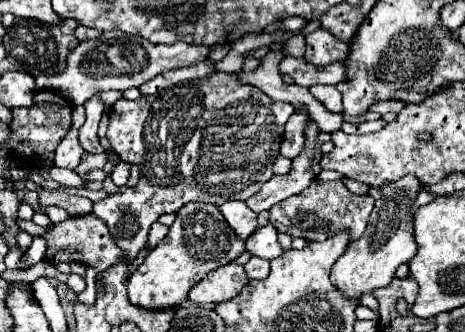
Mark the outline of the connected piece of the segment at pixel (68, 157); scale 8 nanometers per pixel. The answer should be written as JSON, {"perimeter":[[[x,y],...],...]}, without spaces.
{"perimeter":[[[71,128],[69,134],[59,142],[59,146],[55,150],[55,160],[53,162],[59,168],[71,168],[71,170],[75,170],[79,166],[83,154],[85,154],[85,150],[79,144],[77,128]]]}

